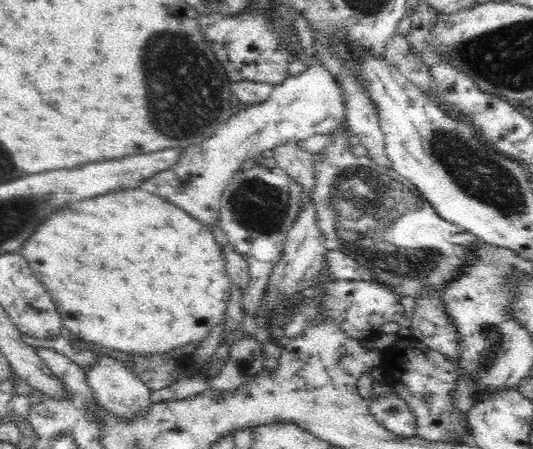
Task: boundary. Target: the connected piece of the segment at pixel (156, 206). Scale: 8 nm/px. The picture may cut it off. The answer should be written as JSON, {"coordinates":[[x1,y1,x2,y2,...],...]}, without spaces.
{"coordinates":[[139,187,99,195,97,199,81,199,77,203,71,203,69,207,63,207,63,209,51,213,37,227,37,231,29,239,25,239,18,251,27,260,33,275,43,284,51,296,64,327,76,338,89,344,97,343,103,347,122,352,161,353,161,351,170,351,175,347,187,345,187,343,200,342,213,325,226,319,225,309,232,285,226,272,226,263,223,261,224,255,213,239,213,234,181,208,173,205,165,198,142,191]]}

